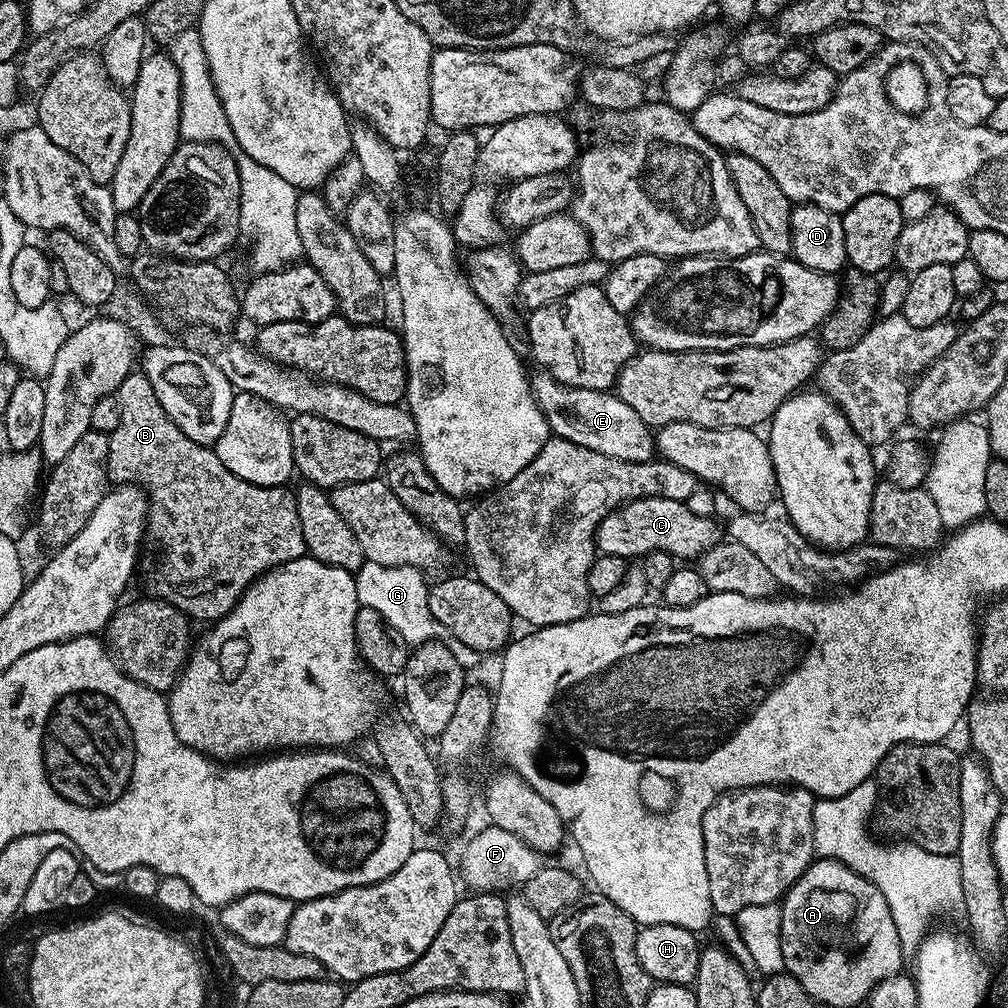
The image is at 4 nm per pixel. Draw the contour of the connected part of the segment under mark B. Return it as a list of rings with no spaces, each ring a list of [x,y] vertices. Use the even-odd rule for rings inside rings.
[[[133,370],[129,373],[128,377],[122,382],[120,386],[118,386],[116,392],[114,393],[116,401],[118,402],[118,426],[110,435],[108,436],[108,474],[109,477],[116,484],[134,484],[139,486],[146,493],[148,498],[148,526],[147,531],[150,533],[151,539],[152,536],[154,539],[160,543],[160,548],[164,553],[160,556],[160,565],[156,568],[156,588],[158,591],[159,599],[166,601],[167,604],[172,604],[178,611],[184,613],[185,616],[191,618],[193,621],[196,620],[208,620],[207,622],[215,622],[220,620],[226,614],[230,614],[230,610],[232,607],[240,601],[241,594],[244,593],[246,589],[255,582],[255,580],[259,580],[261,576],[264,575],[265,572],[269,572],[272,568],[278,568],[281,564],[289,564],[291,560],[297,560],[298,558],[302,558],[308,551],[308,547],[306,546],[306,538],[302,538],[302,522],[298,522],[298,506],[296,505],[296,497],[293,495],[291,491],[287,492],[289,489],[287,487],[281,486],[278,488],[267,488],[266,486],[254,486],[254,482],[246,482],[242,478],[238,478],[238,474],[234,474],[230,470],[226,470],[226,466],[222,466],[222,458],[218,458],[218,454],[206,444],[199,444],[198,442],[194,442],[190,438],[186,438],[186,434],[182,434],[182,430],[178,430],[178,426],[176,423],[170,419],[170,417],[166,414],[166,410],[162,410],[162,402],[158,402],[158,394],[154,394],[154,386],[150,386],[150,378],[146,378],[144,376],[143,371]]]

